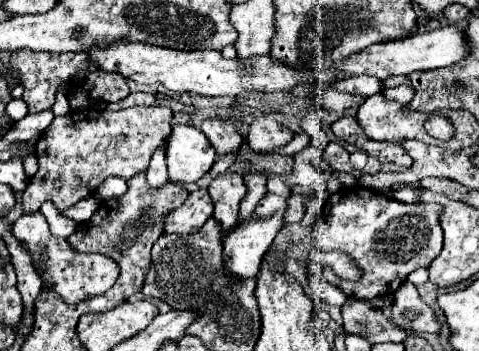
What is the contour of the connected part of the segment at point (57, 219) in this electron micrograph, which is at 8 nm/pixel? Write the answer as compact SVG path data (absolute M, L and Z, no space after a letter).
M44 204L42 206L42 214L46 216L52 234L58 236L58 238L68 238L78 228L78 222L74 222L72 218L66 218L62 214L58 214L58 210L52 204Z

